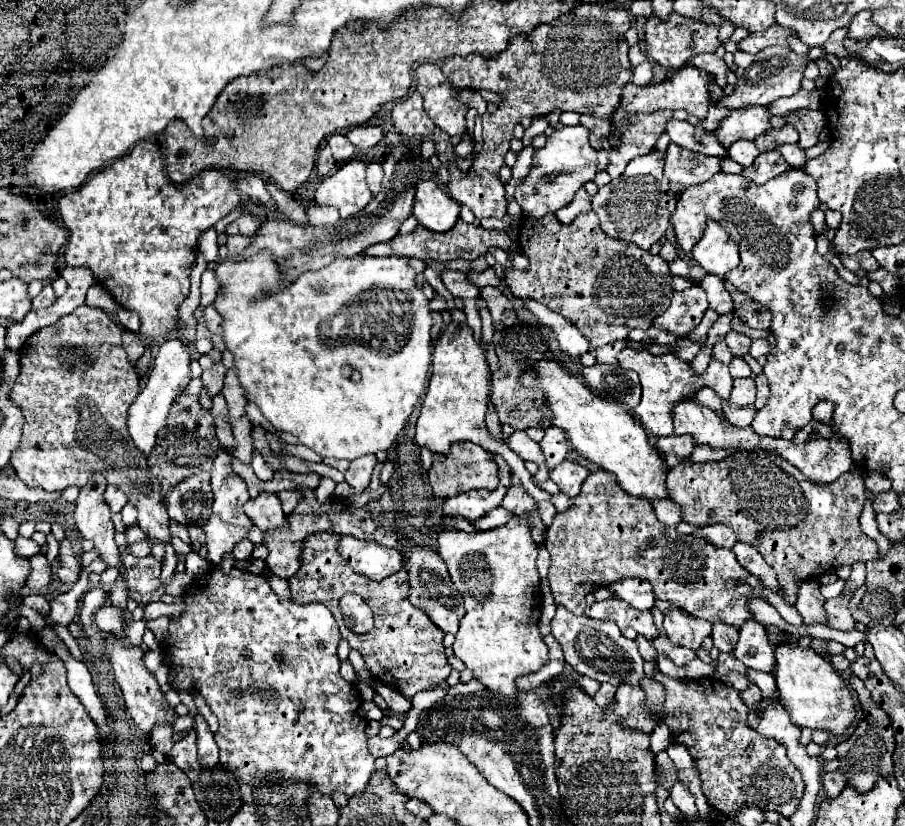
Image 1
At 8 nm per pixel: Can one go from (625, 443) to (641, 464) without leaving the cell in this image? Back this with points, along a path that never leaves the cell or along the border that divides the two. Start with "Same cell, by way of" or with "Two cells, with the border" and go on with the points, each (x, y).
Same cell, by way of (625, 459)

